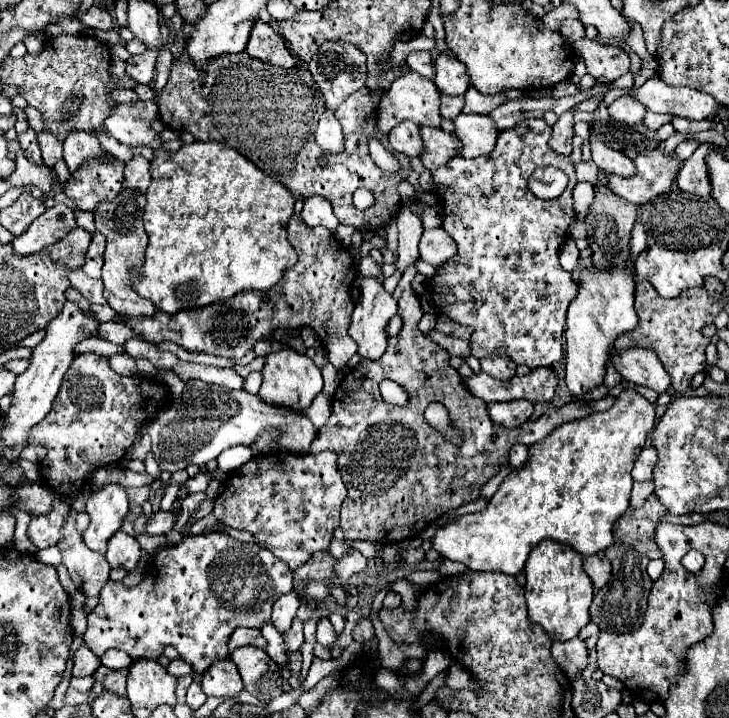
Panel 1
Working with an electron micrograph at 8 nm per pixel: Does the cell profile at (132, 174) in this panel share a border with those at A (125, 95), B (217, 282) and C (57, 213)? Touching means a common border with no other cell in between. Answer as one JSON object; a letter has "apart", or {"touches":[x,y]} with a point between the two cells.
{"A":"apart","B":{"touches":[150,176]},"C":"apart"}

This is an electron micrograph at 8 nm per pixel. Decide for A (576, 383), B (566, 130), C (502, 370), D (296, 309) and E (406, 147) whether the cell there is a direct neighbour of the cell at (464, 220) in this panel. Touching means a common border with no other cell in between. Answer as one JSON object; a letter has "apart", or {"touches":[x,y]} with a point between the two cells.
{"A":{"touches":[568,307]},"B":{"touches":[552,147]},"C":{"touches":[501,355]},"D":"apart","E":"apart"}

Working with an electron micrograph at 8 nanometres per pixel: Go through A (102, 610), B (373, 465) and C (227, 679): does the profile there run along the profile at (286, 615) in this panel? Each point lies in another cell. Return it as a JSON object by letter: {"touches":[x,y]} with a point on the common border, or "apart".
{"A":{"touches":[276,600]},"B":"apart","C":"apart"}

